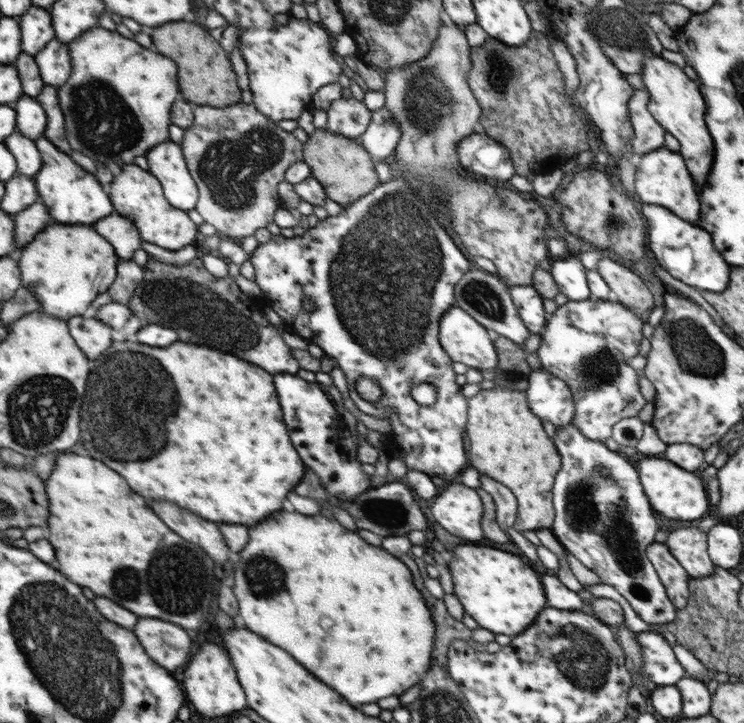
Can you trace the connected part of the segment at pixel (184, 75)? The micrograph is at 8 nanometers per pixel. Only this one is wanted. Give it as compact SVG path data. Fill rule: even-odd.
M169 22L153 30L151 42L157 52L169 56L171 60L177 60L177 76L181 76L183 100L213 108L225 108L239 101L239 88L235 84L235 74L229 66L229 60L203 28L189 22ZM197 84L203 84L205 92L203 86Z

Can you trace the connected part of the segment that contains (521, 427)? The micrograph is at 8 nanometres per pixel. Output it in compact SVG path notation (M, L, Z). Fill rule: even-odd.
M479 389L469 398L469 464L515 494L517 516L512 527L517 532L549 529L553 522L551 484L559 470L559 454L537 416L529 412L523 391Z

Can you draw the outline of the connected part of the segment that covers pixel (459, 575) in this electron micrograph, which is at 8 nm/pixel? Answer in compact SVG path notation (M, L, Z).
M457 544L447 566L453 582L453 596L463 606L465 614L469 614L478 627L493 634L512 637L523 631L545 604L543 590L535 572L525 566L519 556L513 556L509 552L487 546Z

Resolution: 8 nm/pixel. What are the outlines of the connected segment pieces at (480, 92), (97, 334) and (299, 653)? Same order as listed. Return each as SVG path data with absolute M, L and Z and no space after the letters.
M532 32L527 42L521 46L509 46L487 37L481 46L469 48L469 59L471 59L471 70L467 74L467 84L481 107L474 132L481 132L504 145L511 156L517 176L525 177L529 171L534 175L549 173L555 168L559 169L563 158L567 160L581 150L588 150L585 142L589 126L565 100L563 76L553 60L553 54L545 40L545 33Z
M92 314L69 319L69 330L73 332L73 338L77 341L79 348L91 360L97 360L111 346L113 330Z
M273 512L269 520L249 528L249 542L239 552L233 572L233 594L243 624L285 648L289 656L297 656L317 680L325 680L349 704L371 704L379 698L399 696L429 669L433 618L421 594L413 588L409 570L381 548L369 546L357 534L341 528L335 520Z

